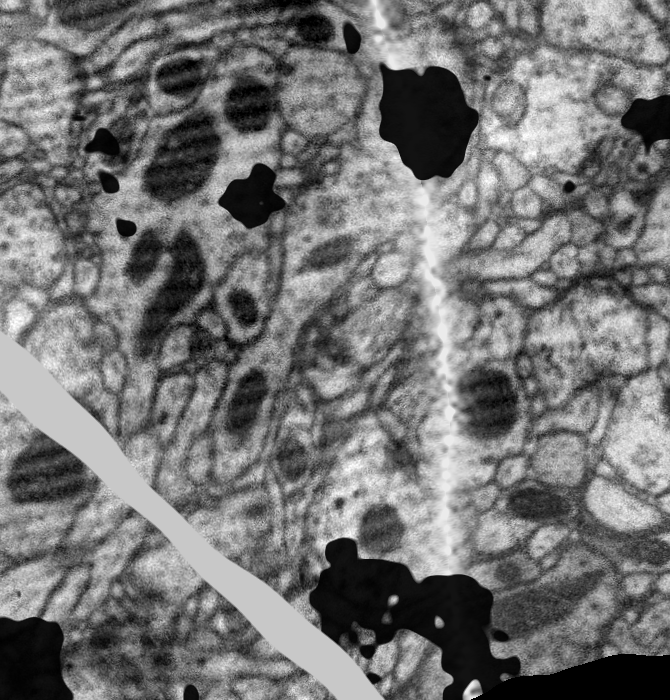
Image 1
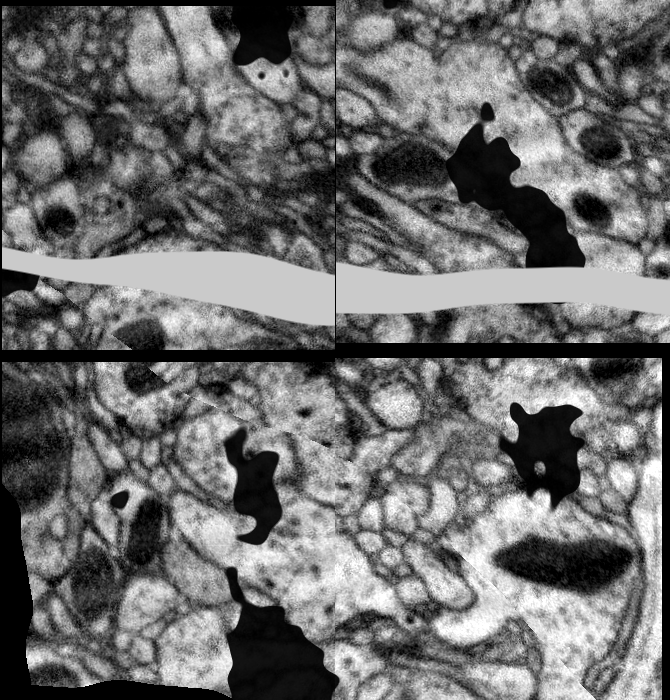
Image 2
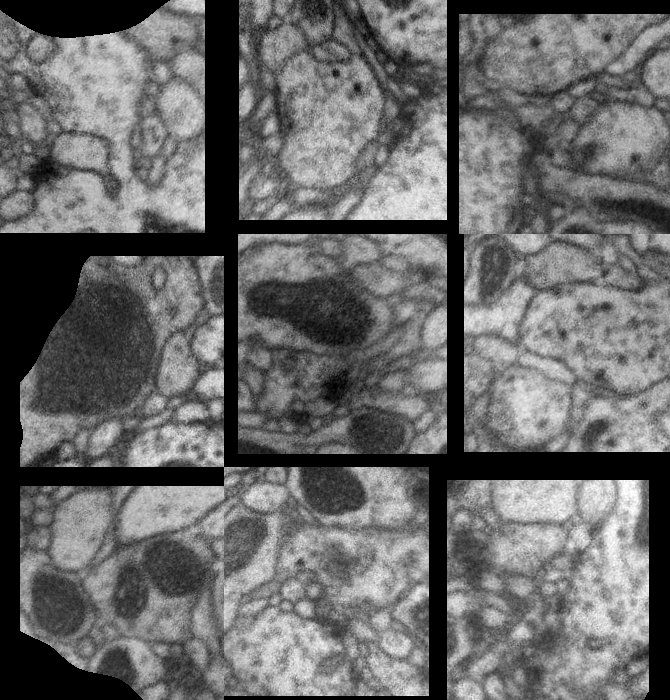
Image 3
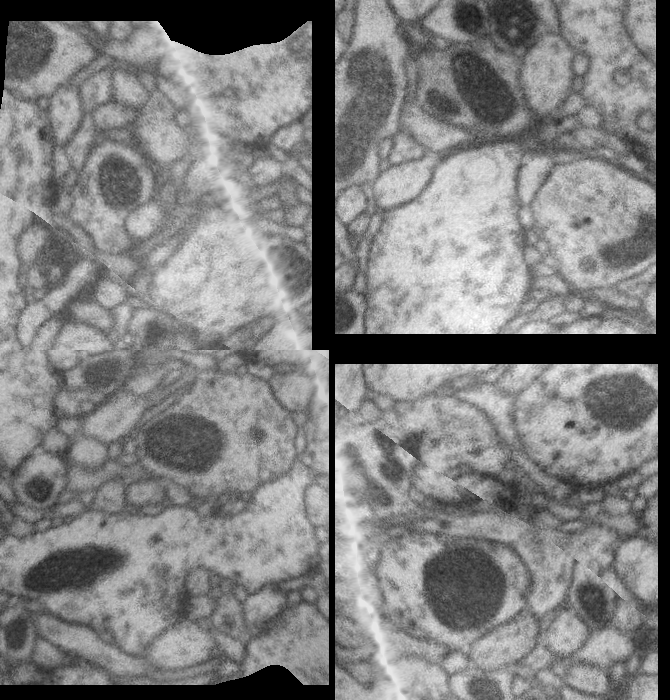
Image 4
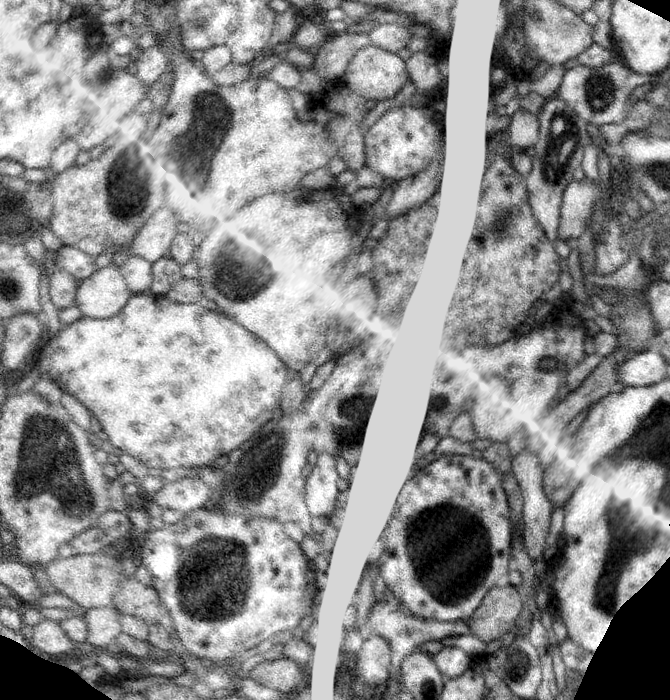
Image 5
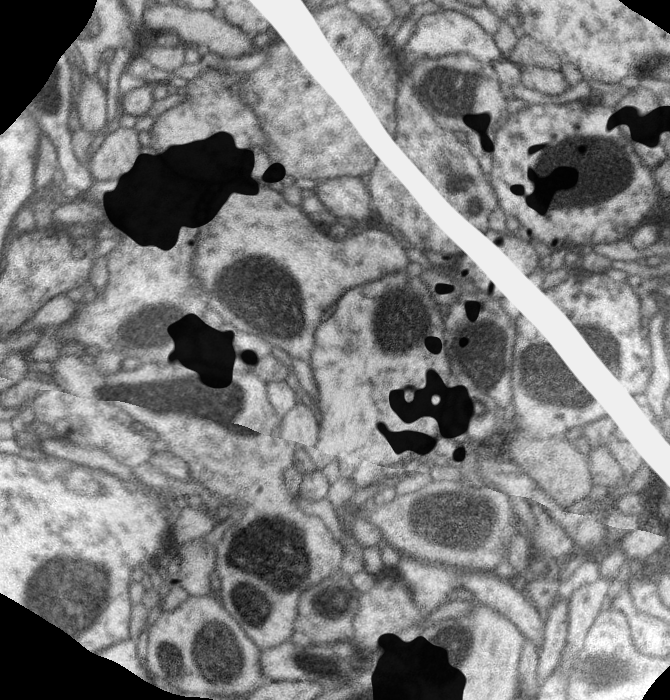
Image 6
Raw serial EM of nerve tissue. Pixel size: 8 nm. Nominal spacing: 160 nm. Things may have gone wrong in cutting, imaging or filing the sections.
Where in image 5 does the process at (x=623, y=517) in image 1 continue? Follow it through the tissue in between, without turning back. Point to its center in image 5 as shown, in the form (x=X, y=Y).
(x=451, y=661)

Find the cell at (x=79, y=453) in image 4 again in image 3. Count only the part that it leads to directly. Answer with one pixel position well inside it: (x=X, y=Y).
(x=437, y=325)

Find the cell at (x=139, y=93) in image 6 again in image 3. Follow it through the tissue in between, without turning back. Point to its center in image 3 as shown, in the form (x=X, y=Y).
(x=597, y=494)

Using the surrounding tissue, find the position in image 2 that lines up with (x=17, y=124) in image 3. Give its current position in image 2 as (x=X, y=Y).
(x=380, y=594)

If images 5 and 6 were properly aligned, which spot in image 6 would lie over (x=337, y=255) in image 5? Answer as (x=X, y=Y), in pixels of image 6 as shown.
(x=289, y=205)

